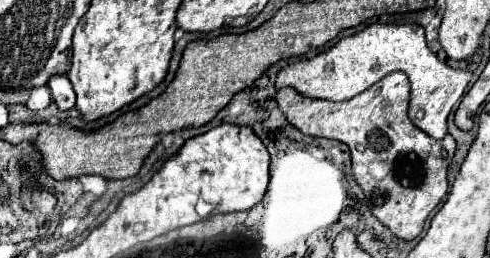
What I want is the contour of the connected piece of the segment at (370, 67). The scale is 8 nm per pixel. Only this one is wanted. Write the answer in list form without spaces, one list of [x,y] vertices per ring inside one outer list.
[[[371,24],[353,36],[341,38],[329,50],[319,52],[313,58],[285,66],[279,72],[275,86],[293,86],[297,92],[311,98],[349,100],[395,70],[405,72],[411,82],[411,122],[429,136],[441,140],[447,134],[447,116],[463,96],[471,80],[471,72],[457,70],[441,62],[423,44],[423,28],[417,24]]]

